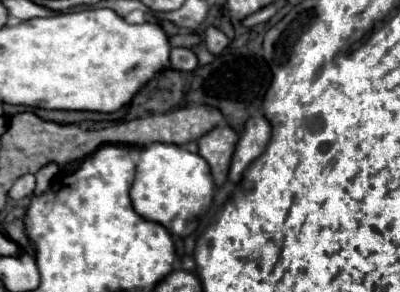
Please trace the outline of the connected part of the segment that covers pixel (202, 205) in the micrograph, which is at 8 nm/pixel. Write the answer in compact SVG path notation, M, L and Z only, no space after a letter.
M151 143L141 147L131 187L131 201L139 215L163 223L173 235L187 237L197 229L199 217L211 207L213 177L207 161L199 153L191 153L173 143Z

